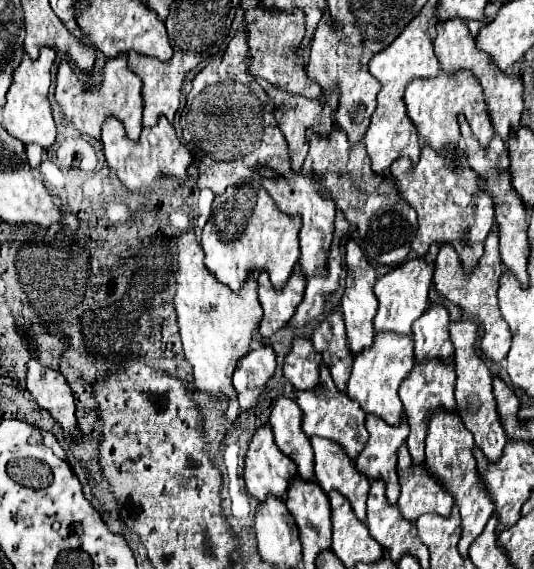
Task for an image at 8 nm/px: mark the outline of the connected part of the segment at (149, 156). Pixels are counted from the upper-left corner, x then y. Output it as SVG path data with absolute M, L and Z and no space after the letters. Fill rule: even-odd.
M107 117L103 129L101 129L101 141L103 141L103 153L105 159L109 163L109 167L117 173L119 181L133 193L145 193L151 189L151 183L159 177L173 177L179 183L183 183L187 179L187 167L193 163L193 157L187 149L183 149L183 145L179 143L175 129L171 127L171 123L167 119L159 119L159 123L155 127L143 129L141 131L141 139L129 141L125 137L123 125L113 119Z

